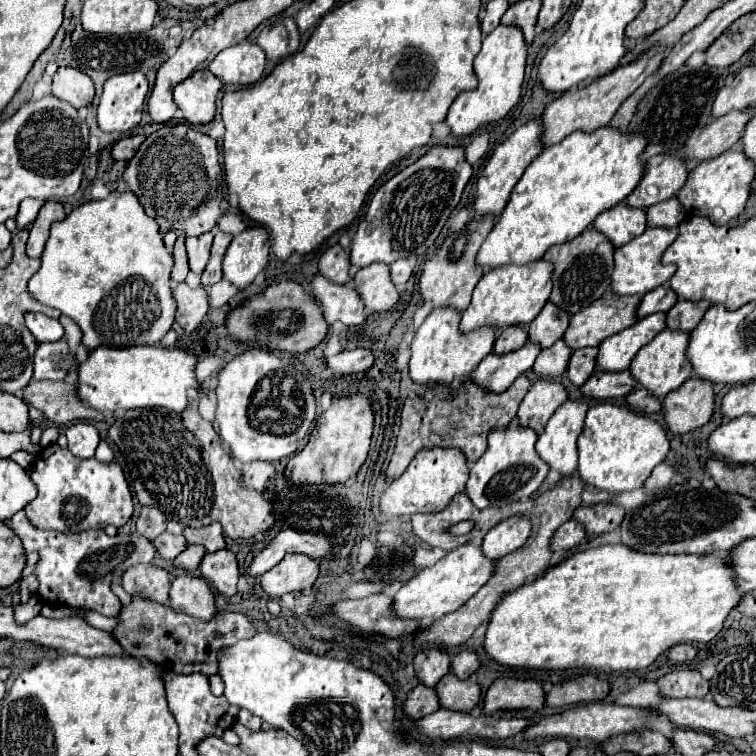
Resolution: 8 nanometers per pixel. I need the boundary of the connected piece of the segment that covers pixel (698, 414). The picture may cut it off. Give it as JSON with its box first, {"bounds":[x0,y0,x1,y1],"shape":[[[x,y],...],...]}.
{"bounds":[663,377,713,435],"shape":[[[691,377],[663,399],[663,415],[667,429],[673,435],[683,435],[697,427],[703,427],[713,415],[713,403],[713,385]]]}

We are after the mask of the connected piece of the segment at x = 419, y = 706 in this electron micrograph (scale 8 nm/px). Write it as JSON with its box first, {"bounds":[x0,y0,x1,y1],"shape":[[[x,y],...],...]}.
{"bounds":[401,683,439,719],"shape":[[[419,683],[415,689],[409,691],[401,709],[403,709],[405,717],[409,717],[409,719],[421,719],[421,717],[437,711],[439,701],[437,701],[435,689],[429,689],[429,687]]]}

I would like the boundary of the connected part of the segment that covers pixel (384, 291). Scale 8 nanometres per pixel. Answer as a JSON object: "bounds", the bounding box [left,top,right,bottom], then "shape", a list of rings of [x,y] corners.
{"bounds":[353,263,399,313],"shape":[[[373,263],[359,269],[353,281],[355,291],[369,313],[385,313],[399,301],[399,293],[391,283],[389,267],[385,263]]]}

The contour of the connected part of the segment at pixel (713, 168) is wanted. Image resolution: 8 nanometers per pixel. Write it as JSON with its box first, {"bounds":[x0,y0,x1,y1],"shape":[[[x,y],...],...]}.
{"bounds":[677,149,755,225],"shape":[[[729,149],[715,159],[703,161],[689,171],[685,185],[679,189],[677,199],[685,207],[687,215],[703,215],[713,225],[725,225],[729,219],[737,217],[749,197],[749,185],[755,175],[755,163],[743,155],[739,149]]]}

